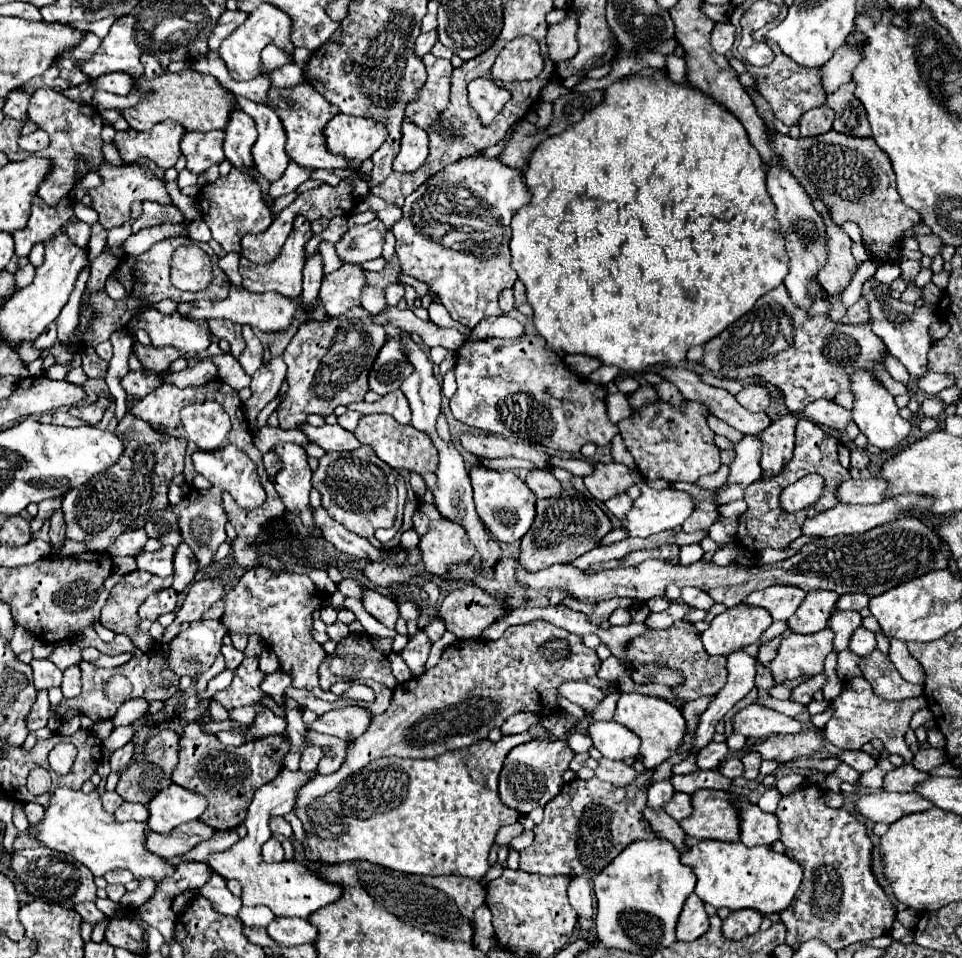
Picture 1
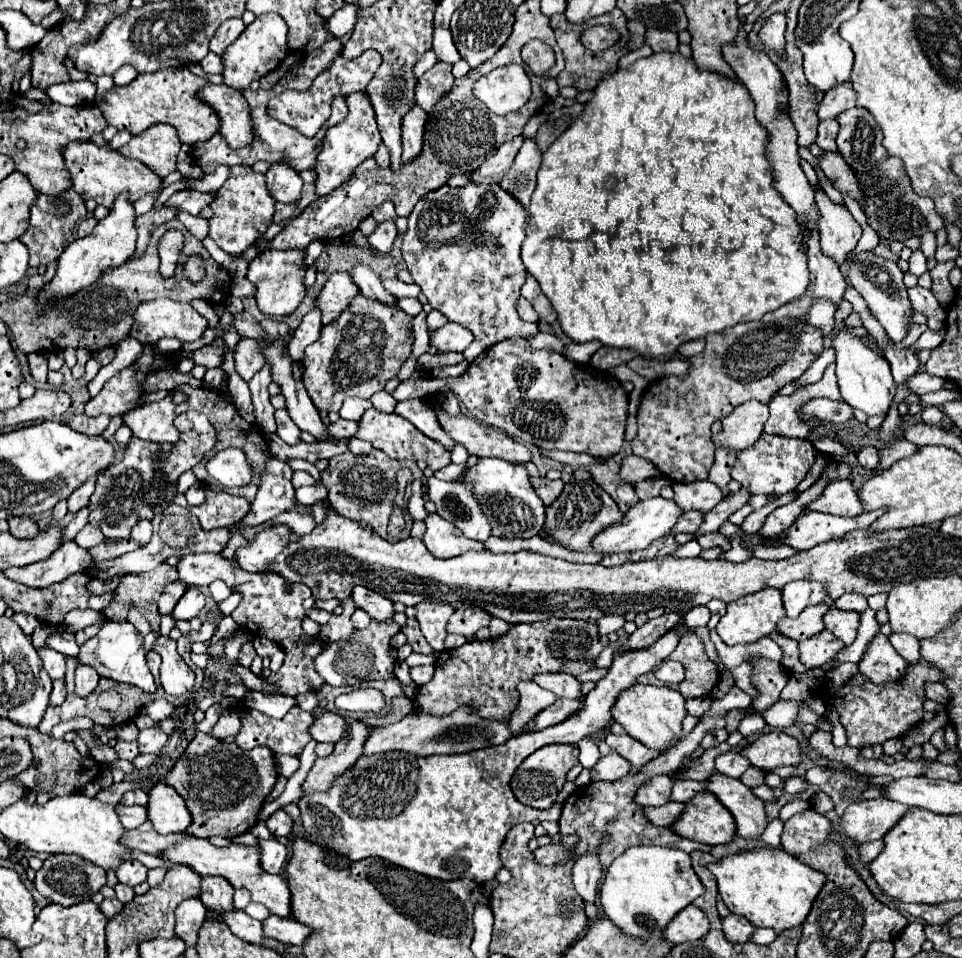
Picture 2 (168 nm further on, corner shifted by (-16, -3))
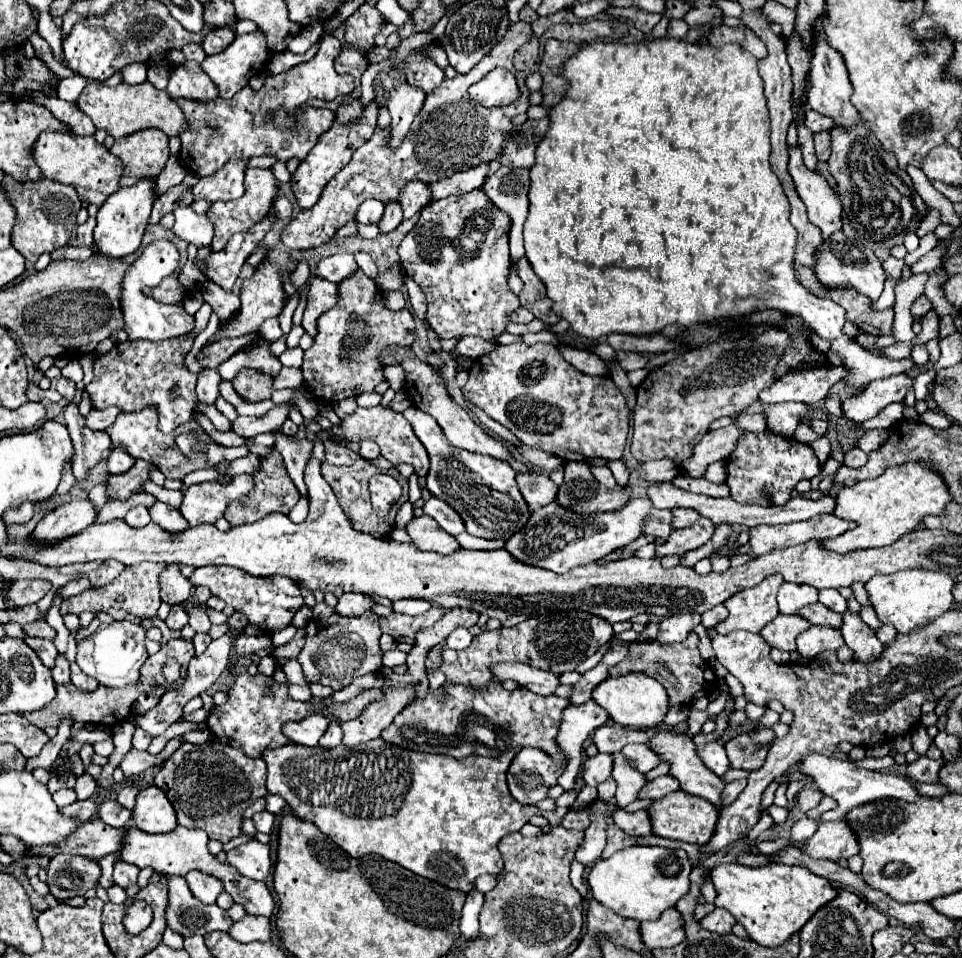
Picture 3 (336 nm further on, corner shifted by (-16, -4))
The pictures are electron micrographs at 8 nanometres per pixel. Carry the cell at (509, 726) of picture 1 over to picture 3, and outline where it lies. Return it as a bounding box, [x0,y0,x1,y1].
[558,701,610,791]

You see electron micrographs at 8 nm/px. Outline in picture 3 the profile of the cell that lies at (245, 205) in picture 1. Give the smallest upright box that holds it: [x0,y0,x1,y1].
[206,167,278,251]

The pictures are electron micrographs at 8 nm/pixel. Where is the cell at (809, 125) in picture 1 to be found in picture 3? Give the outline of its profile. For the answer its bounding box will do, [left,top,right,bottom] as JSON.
[814,131,830,161]

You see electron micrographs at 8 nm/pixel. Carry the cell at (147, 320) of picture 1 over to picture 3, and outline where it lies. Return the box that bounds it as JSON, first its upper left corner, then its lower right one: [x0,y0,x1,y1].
[120,239,194,341]

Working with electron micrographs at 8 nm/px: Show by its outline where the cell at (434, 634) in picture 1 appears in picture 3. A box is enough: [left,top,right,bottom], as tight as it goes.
[446,629,472,649]

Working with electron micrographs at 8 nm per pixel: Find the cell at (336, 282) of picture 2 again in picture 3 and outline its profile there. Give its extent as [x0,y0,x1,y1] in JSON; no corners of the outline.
[302,279,338,337]

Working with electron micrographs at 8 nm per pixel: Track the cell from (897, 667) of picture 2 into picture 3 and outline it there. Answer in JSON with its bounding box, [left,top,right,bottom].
[840,609,884,661]

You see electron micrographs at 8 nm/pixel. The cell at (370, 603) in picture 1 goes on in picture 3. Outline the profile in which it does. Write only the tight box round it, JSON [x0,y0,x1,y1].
[336,593,372,615]

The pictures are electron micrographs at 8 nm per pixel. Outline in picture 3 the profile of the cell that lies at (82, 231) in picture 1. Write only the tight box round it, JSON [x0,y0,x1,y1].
[76,217,96,247]

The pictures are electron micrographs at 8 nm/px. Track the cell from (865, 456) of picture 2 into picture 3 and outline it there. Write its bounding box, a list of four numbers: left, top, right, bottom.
[844,447,868,467]

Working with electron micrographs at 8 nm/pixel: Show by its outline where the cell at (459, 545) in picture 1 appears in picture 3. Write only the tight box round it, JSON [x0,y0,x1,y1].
[406,517,460,553]

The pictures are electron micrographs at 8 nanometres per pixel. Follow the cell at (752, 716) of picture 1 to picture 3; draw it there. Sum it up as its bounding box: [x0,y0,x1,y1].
[906,757,944,783]

